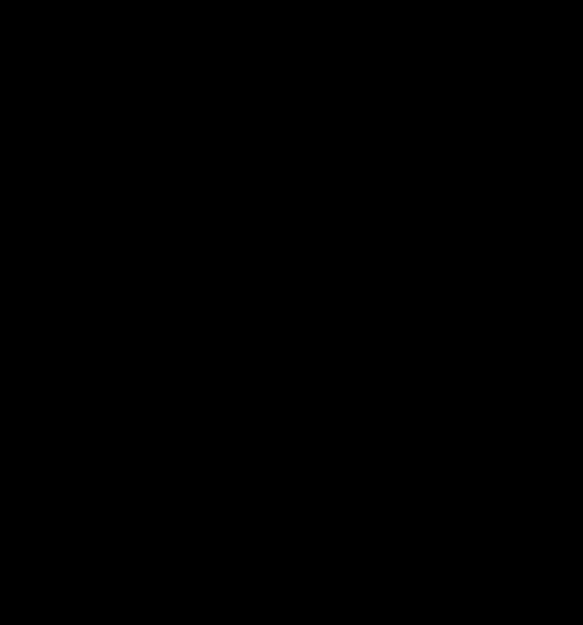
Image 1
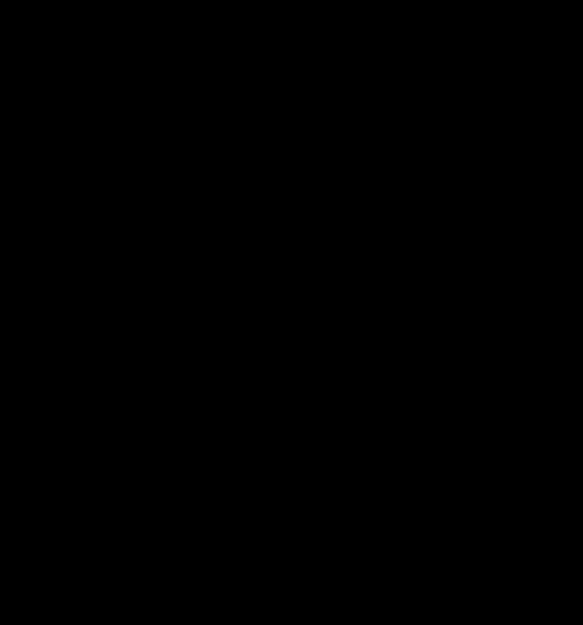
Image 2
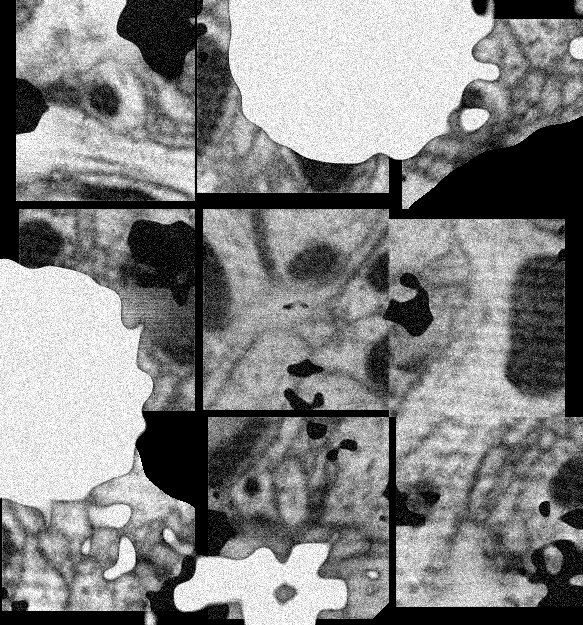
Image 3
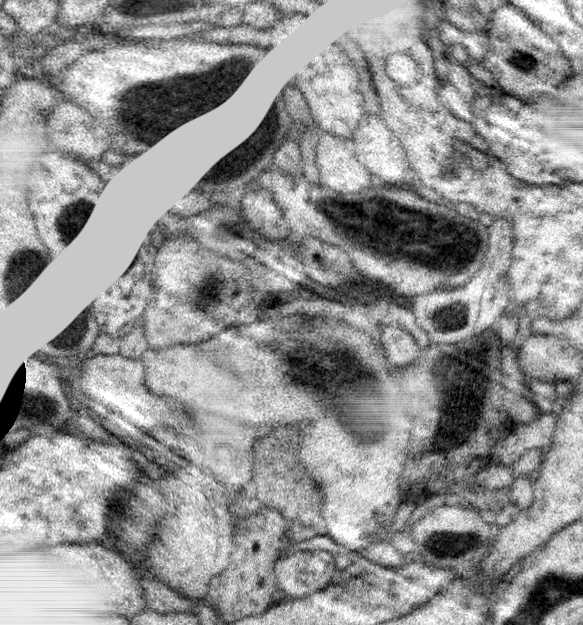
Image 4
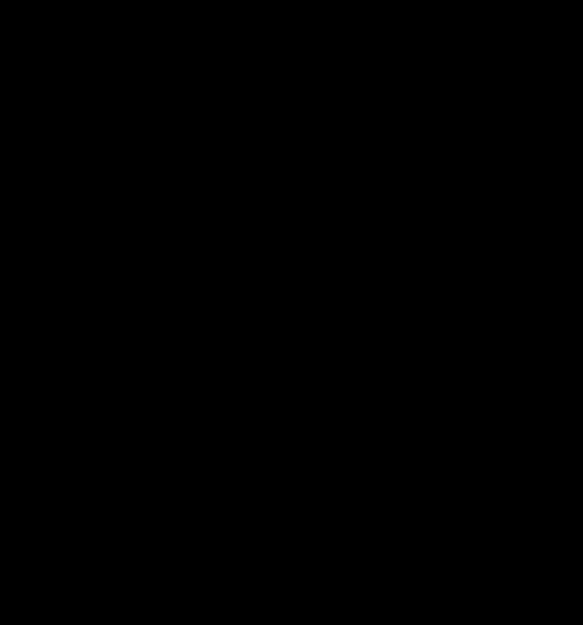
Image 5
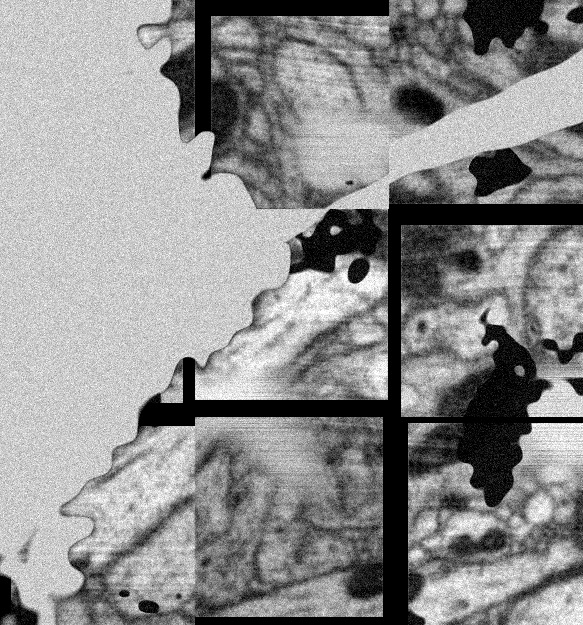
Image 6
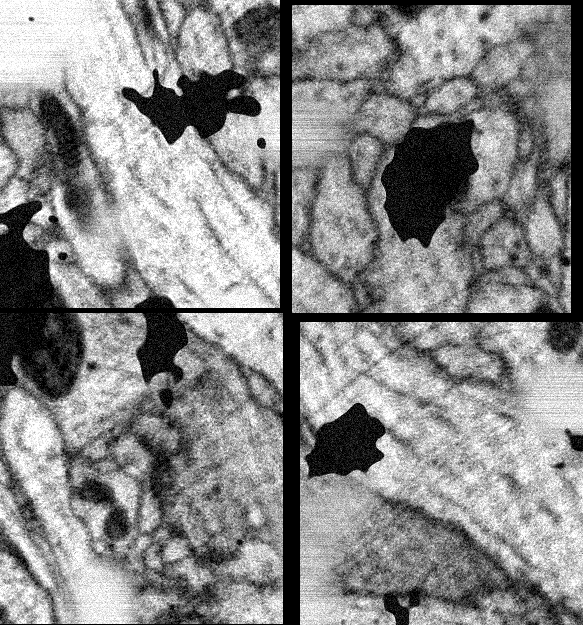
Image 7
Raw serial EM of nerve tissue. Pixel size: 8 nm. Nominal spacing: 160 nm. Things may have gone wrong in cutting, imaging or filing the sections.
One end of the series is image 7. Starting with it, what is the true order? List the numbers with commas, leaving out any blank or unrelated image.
7, 6, 4, 3

